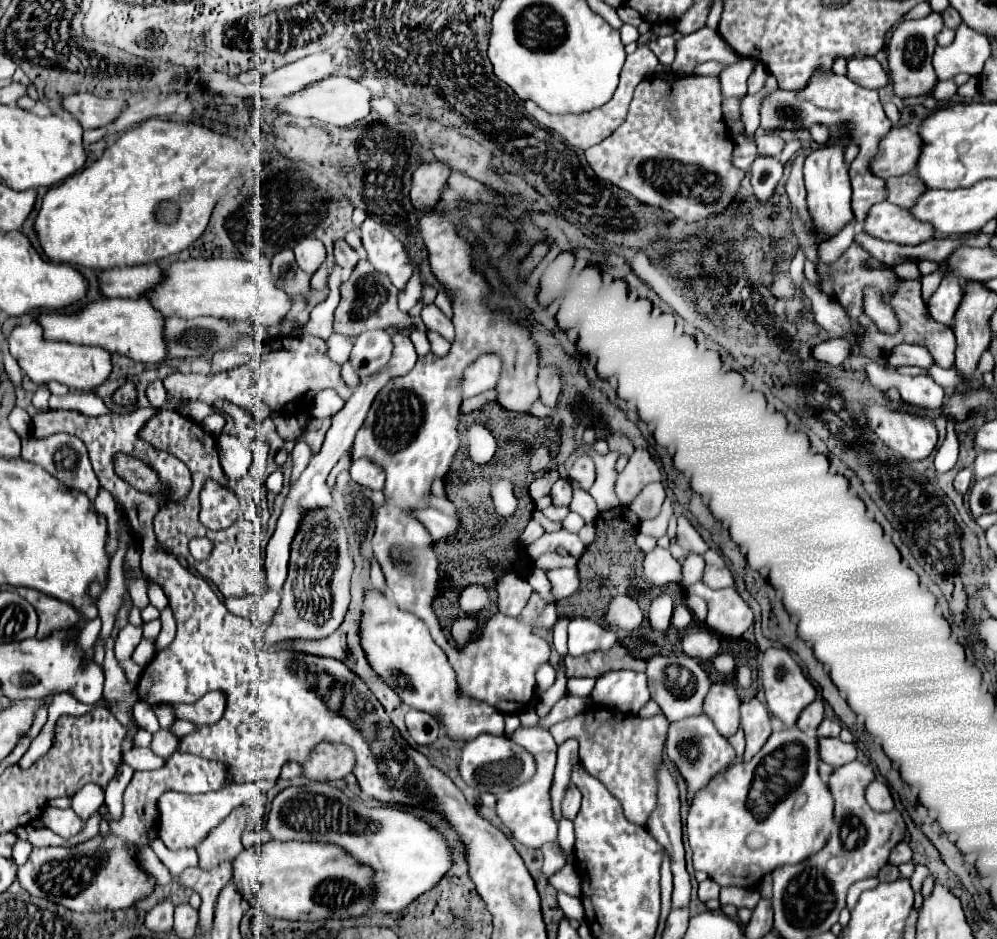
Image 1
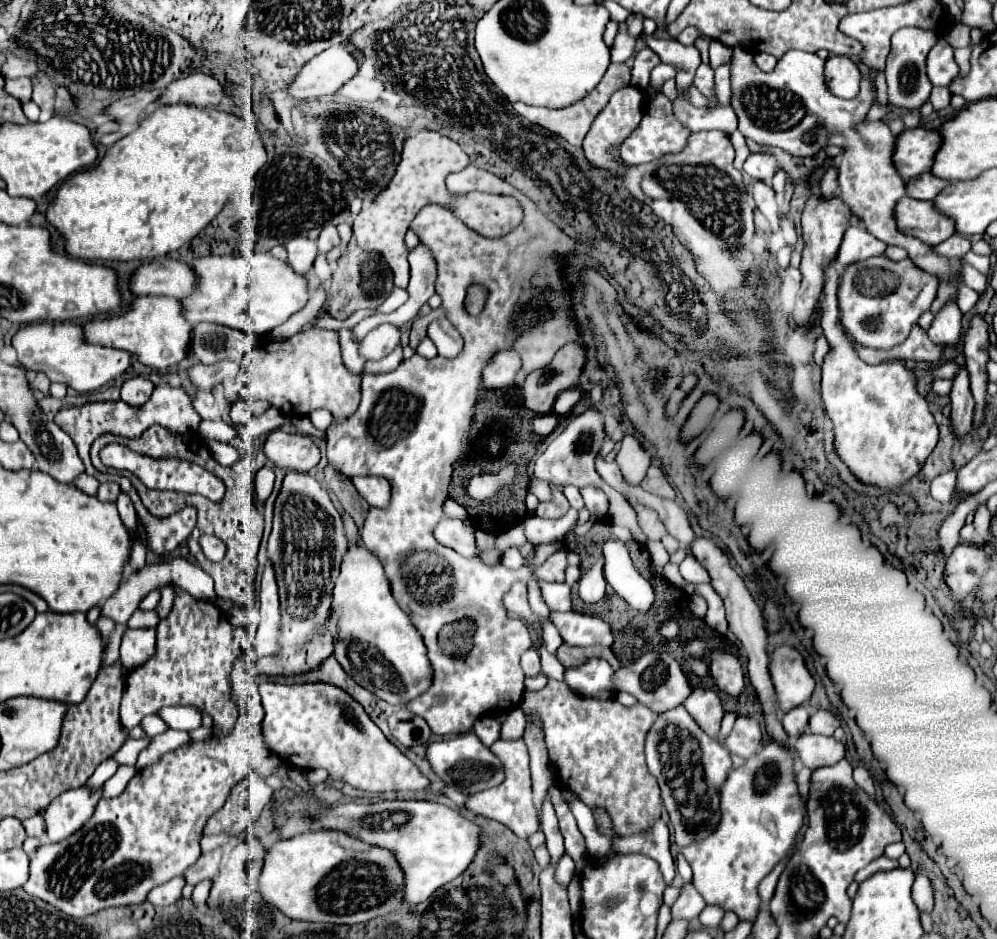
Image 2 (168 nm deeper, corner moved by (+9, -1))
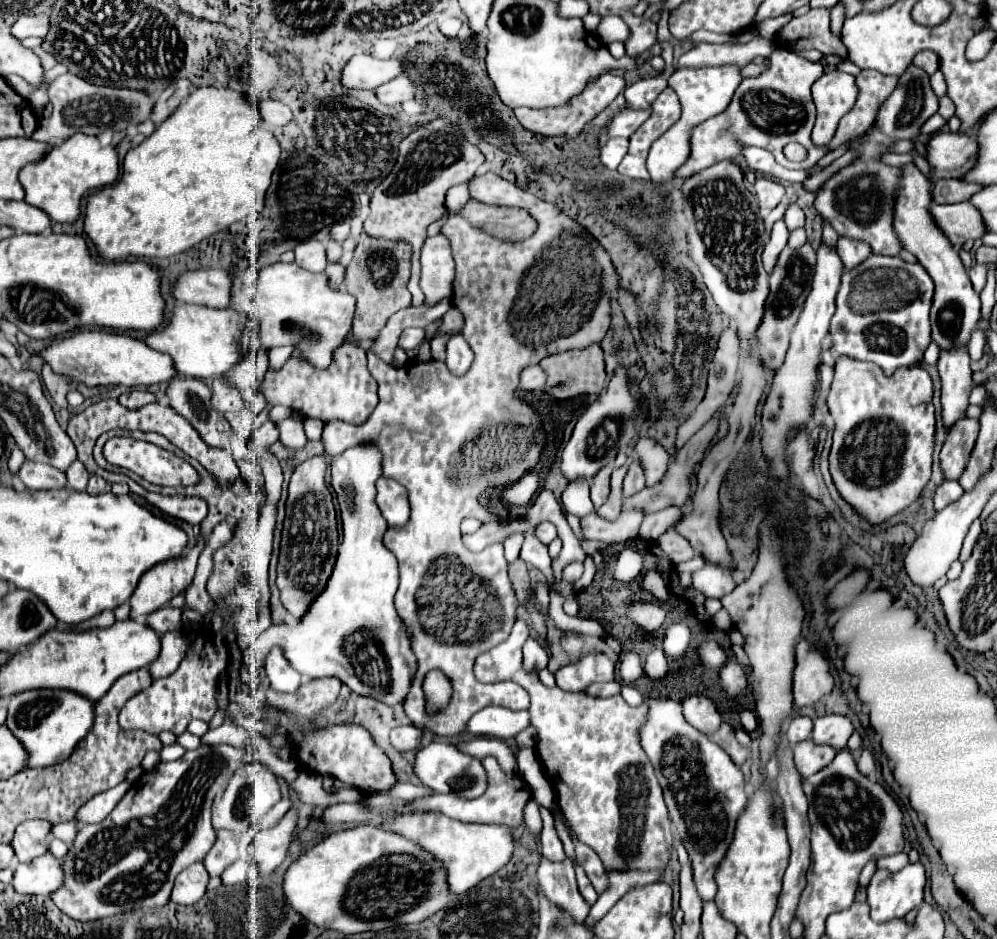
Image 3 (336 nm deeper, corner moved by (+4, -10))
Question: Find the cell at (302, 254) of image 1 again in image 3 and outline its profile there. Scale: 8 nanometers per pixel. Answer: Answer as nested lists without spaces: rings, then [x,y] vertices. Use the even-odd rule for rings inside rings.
[[[301,242],[295,248],[295,264],[309,272],[323,272],[327,266],[325,246],[321,242]]]

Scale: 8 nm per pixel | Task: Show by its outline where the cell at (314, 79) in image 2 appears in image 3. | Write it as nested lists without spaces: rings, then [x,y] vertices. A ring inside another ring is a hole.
[[[355,54],[341,70],[339,82],[347,90],[373,90],[395,76],[405,68],[403,60],[377,60],[369,54]]]

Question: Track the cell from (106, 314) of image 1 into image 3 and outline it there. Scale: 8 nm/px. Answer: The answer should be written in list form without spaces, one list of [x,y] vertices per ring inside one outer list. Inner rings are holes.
[[[179,304],[173,308],[171,320],[163,328],[149,332],[145,338],[141,338],[141,342],[153,350],[169,354],[179,376],[215,378],[229,372],[241,360],[243,342],[239,340],[239,330],[245,322],[245,316],[229,308],[217,310],[195,304]]]

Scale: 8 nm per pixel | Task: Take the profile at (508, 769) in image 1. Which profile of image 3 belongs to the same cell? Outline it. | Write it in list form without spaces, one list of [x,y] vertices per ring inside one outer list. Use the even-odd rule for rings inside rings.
[[[431,742],[429,746],[419,748],[417,758],[415,758],[415,774],[425,786],[429,786],[431,790],[439,794],[455,794],[459,798],[473,800],[473,798],[479,798],[487,790],[487,772],[481,760],[469,754],[463,754],[451,742]]]

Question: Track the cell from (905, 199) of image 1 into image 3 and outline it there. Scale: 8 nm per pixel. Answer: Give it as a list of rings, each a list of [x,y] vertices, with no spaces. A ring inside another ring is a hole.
[[[939,180],[933,186],[933,202],[935,204],[955,204],[965,202],[975,194],[975,190],[981,190],[981,186],[963,182],[963,180]]]

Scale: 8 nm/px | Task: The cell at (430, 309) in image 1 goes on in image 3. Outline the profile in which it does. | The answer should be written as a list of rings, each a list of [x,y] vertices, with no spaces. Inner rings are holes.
[[[453,334],[447,340],[447,358],[445,358],[449,372],[455,376],[461,376],[469,370],[471,362],[473,362],[471,346],[467,344],[467,340],[461,334]]]

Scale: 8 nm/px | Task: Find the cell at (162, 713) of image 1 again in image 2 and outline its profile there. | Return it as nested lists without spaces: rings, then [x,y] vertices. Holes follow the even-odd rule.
[[[164,707],[158,715],[170,725],[170,729],[192,731],[202,725],[202,715],[194,707]]]

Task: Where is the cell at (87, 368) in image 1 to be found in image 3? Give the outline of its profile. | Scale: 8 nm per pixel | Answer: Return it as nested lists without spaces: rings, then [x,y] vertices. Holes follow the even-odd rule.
[[[81,330],[67,338],[53,340],[47,348],[39,352],[45,364],[59,376],[71,378],[75,384],[85,384],[87,388],[101,386],[117,386],[123,384],[127,388],[135,386],[151,386],[159,382],[167,382],[175,376],[171,356],[161,354],[145,346],[141,340],[113,334],[105,330]]]

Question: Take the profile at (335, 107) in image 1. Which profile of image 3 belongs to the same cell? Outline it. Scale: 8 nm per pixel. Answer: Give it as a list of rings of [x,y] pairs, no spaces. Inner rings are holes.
[[[397,76],[391,82],[381,84],[379,88],[375,88],[377,100],[387,104],[387,106],[395,106],[395,104],[399,104],[403,100],[409,100],[409,98],[413,98],[413,94],[415,94],[413,82],[409,78],[405,78],[405,76]]]

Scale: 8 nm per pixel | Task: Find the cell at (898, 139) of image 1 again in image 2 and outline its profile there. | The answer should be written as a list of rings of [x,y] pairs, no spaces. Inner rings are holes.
[[[916,127],[914,131],[904,131],[896,139],[896,153],[894,163],[902,177],[918,177],[926,171],[930,171],[930,165],[934,165],[934,153],[938,151],[938,145],[942,145],[942,139],[938,137],[936,129],[924,129]]]

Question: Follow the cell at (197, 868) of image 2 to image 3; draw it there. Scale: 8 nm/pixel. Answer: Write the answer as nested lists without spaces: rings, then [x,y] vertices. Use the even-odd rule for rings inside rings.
[[[219,830],[215,846],[209,850],[209,854],[203,860],[205,870],[209,872],[211,878],[215,878],[215,876],[221,876],[223,870],[231,866],[235,860],[237,860],[237,842],[233,834],[227,830]]]

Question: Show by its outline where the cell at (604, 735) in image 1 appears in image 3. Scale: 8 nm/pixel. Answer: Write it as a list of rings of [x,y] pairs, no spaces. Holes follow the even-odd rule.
[[[517,619],[505,642],[479,654],[475,676],[479,682],[513,680],[529,692],[537,752],[557,792],[559,810],[577,832],[577,838],[599,854],[605,868],[653,870],[667,866],[673,844],[671,820],[653,766],[639,744],[639,730],[647,720],[647,704],[631,708],[621,696],[595,698],[545,688],[537,674],[523,670],[521,648],[527,638],[528,625]]]

